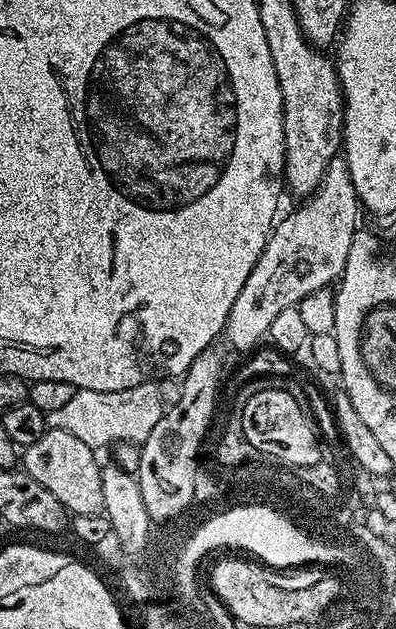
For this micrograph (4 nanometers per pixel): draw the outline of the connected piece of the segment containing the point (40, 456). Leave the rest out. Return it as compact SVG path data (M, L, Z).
M46 428L39 443L31 443L23 449L23 468L36 481L43 483L59 503L70 514L100 514L104 510L103 483L101 482L101 465L98 454L83 443L82 440L69 435L67 431Z

